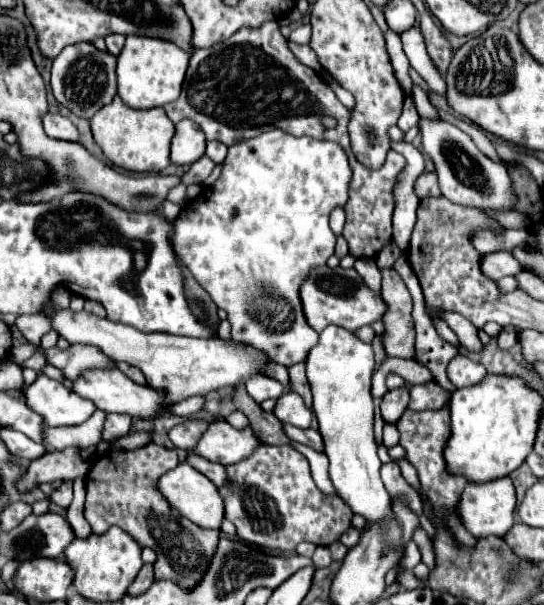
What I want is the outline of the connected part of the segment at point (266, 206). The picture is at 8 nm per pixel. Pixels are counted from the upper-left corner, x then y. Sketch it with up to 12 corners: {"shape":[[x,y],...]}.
{"shape":[[264,132],[176,218],[232,338],[292,366],[352,168]]}

